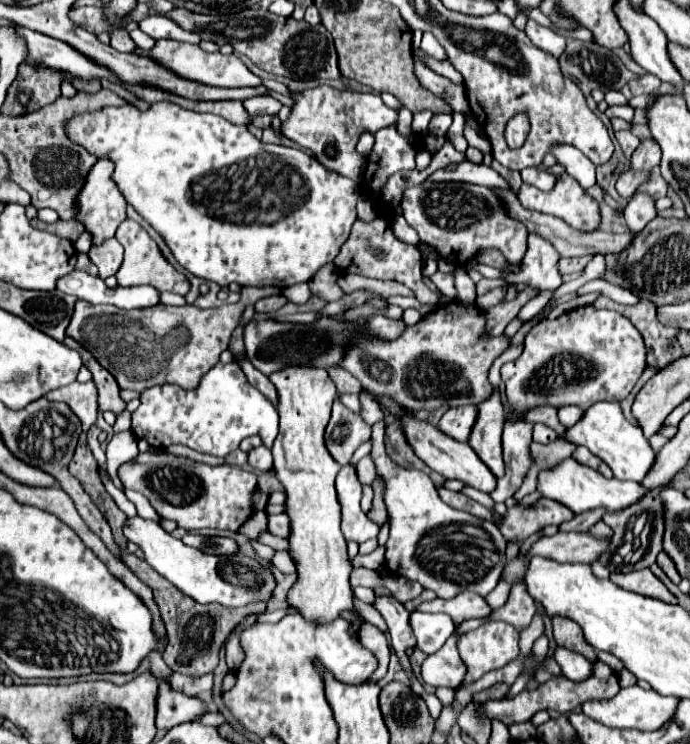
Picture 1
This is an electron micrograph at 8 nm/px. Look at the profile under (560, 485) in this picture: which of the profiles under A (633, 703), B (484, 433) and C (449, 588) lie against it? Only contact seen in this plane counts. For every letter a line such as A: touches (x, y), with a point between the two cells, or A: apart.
A: apart
B: apart
C: apart

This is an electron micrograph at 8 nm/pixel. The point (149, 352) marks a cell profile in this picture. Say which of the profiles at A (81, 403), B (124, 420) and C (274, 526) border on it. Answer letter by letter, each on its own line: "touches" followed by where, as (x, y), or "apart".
A: apart
B: apart
C: apart

